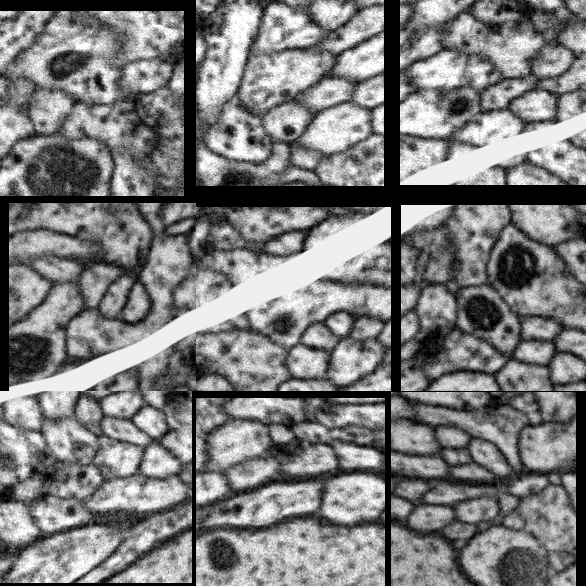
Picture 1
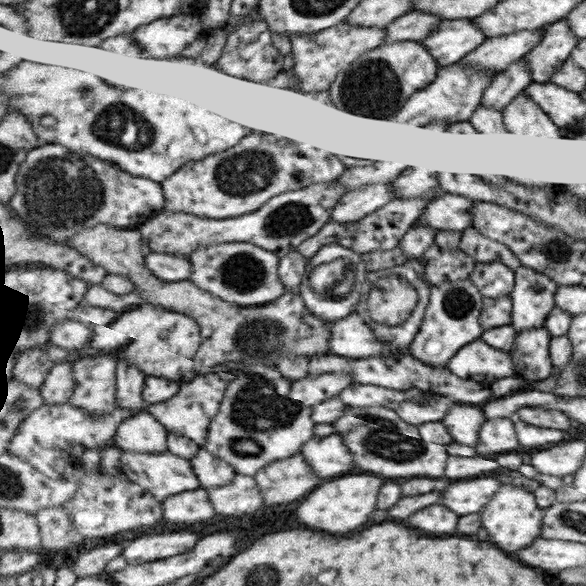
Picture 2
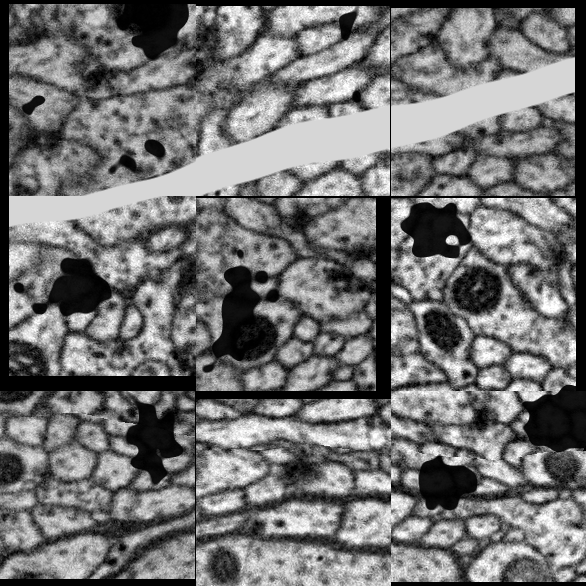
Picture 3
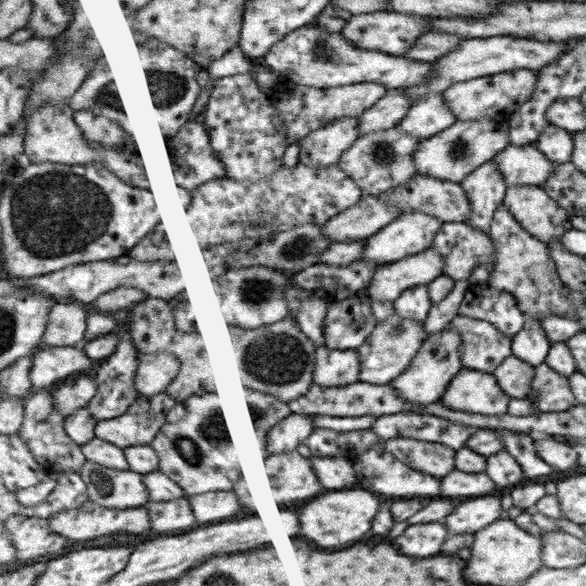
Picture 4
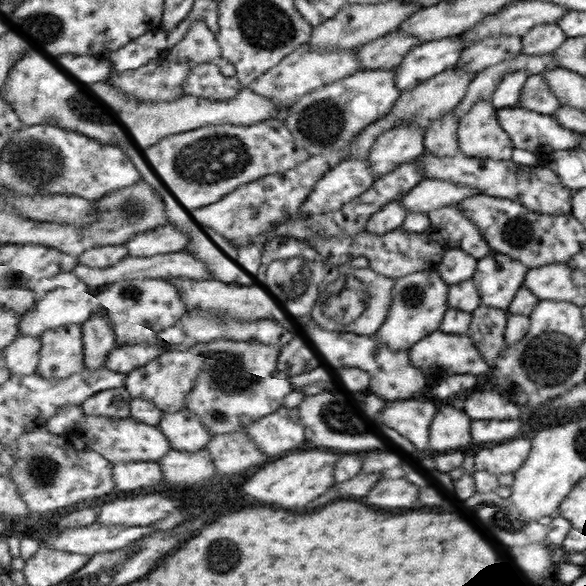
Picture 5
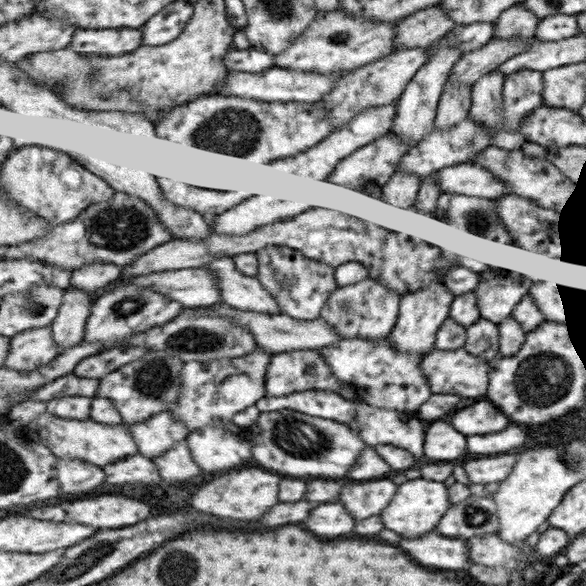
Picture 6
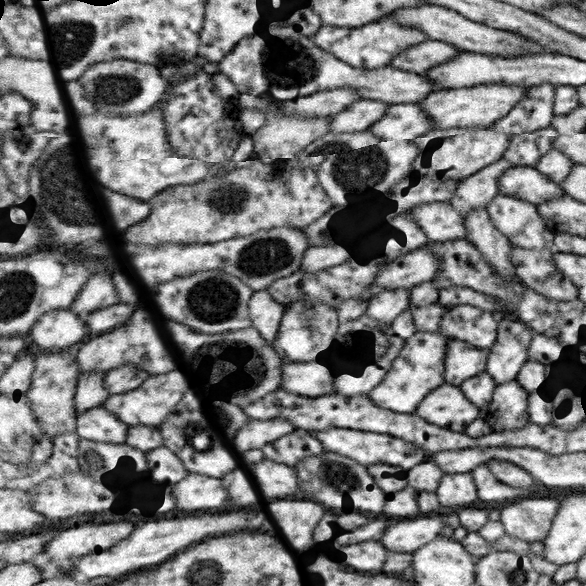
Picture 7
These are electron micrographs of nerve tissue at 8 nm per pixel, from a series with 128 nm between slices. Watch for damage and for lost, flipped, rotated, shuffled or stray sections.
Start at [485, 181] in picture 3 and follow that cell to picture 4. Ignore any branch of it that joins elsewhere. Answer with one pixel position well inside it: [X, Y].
[559, 144]

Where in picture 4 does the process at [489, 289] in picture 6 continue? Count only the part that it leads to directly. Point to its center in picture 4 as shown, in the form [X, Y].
[532, 345]

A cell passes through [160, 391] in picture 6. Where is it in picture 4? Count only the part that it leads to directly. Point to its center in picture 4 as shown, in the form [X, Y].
[140, 427]

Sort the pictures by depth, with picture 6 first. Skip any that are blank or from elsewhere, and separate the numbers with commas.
6, 5, 2, 7, 4, 1, 3

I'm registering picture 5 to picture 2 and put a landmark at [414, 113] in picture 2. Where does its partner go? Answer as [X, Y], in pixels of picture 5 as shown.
[367, 143]

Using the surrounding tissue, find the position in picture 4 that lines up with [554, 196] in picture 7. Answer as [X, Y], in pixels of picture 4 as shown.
[568, 172]

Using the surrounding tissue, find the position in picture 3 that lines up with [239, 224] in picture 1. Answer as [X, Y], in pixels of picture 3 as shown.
[223, 260]

